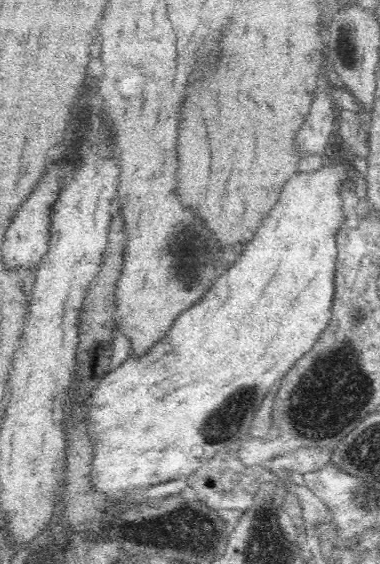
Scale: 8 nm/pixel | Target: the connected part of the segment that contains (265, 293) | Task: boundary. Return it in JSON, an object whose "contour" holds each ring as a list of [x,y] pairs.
{"contour":[[[343,155],[340,161],[331,161],[333,165],[315,171],[311,175],[299,173],[295,175],[283,189],[279,203],[273,207],[273,211],[269,211],[265,215],[265,221],[261,223],[261,227],[257,229],[255,237],[249,241],[247,249],[241,253],[241,257],[227,269],[227,277],[219,277],[217,283],[207,291],[207,295],[193,305],[191,309],[187,309],[185,313],[181,313],[176,317],[171,329],[165,333],[165,339],[157,342],[153,349],[149,349],[151,353],[145,353],[143,357],[129,358],[117,368],[105,375],[95,389],[91,391],[91,397],[87,399],[86,421],[87,436],[94,441],[94,456],[90,465],[90,481],[92,487],[99,493],[109,497],[118,496],[120,494],[130,493],[131,489],[142,490],[149,488],[157,483],[165,483],[165,481],[175,481],[182,479],[195,473],[201,465],[209,461],[217,452],[227,451],[235,448],[250,433],[253,417],[263,398],[270,392],[281,379],[289,373],[289,369],[295,365],[295,361],[299,357],[304,356],[317,341],[321,332],[327,327],[332,314],[333,298],[335,293],[334,279],[336,278],[336,261],[337,261],[337,240],[336,233],[344,229],[341,227],[343,219],[343,201],[339,197],[341,187],[347,183],[351,183],[353,179],[349,177],[349,171],[353,173],[352,159],[348,155]]]}

